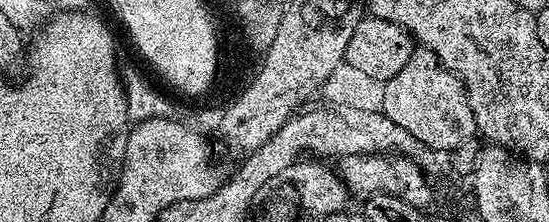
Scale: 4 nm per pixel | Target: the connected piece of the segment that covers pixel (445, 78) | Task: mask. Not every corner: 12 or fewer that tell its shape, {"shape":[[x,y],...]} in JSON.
{"shape":[[414,49],[380,111],[431,149],[477,134],[465,86]]}

